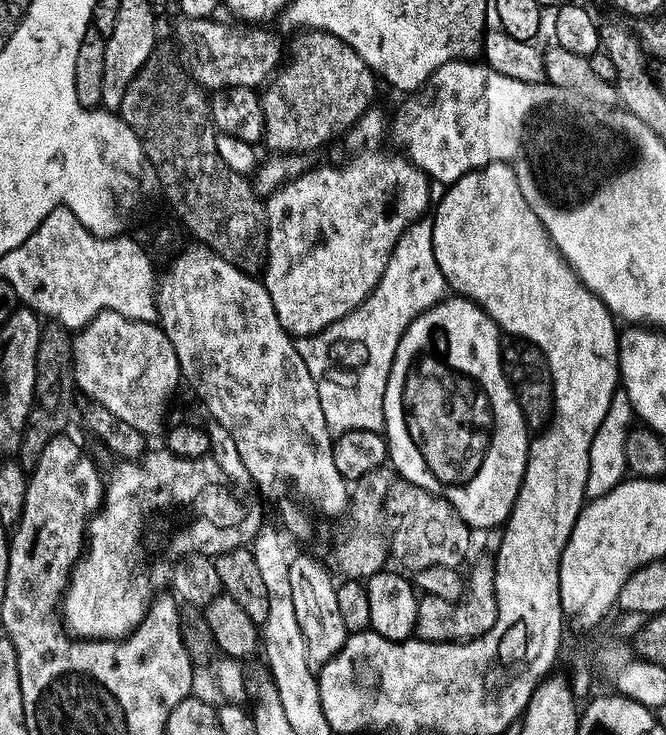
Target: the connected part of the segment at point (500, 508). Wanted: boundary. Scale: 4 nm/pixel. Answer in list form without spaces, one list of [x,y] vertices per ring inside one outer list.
[[[457,295],[445,298],[434,307],[427,308],[418,318],[414,318],[414,322],[410,322],[406,334],[402,334],[402,342],[398,342],[394,362],[390,366],[390,378],[386,382],[386,394],[384,395],[383,435],[388,442],[388,460],[392,468],[398,473],[399,479],[408,480],[414,486],[432,493],[433,496],[440,497],[473,530],[496,527],[496,529],[499,529],[507,521],[508,515],[512,513],[512,508],[516,504],[518,490],[528,461],[530,429],[524,422],[520,404],[516,401],[516,393],[513,392],[508,379],[504,377],[500,339],[502,339],[500,327],[484,313],[479,304]]]

